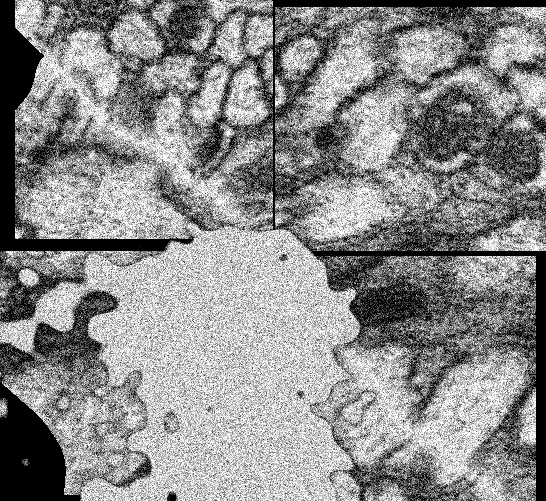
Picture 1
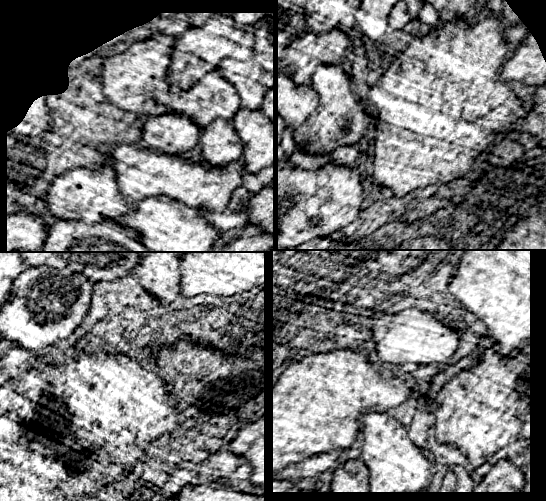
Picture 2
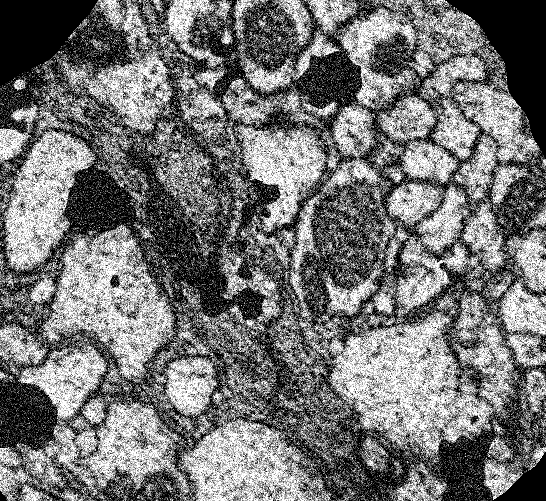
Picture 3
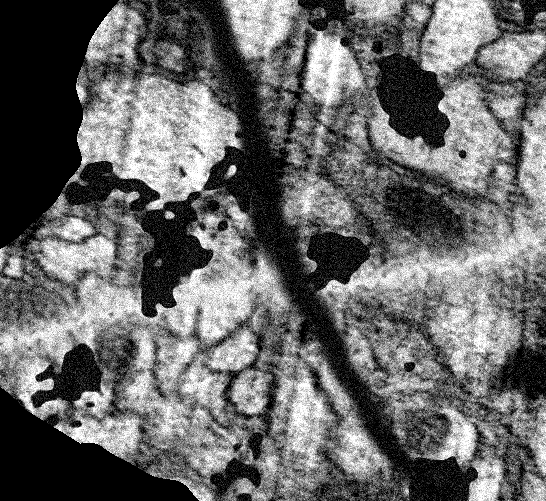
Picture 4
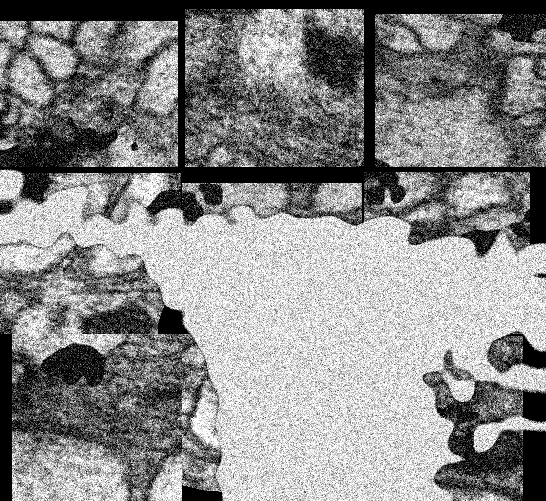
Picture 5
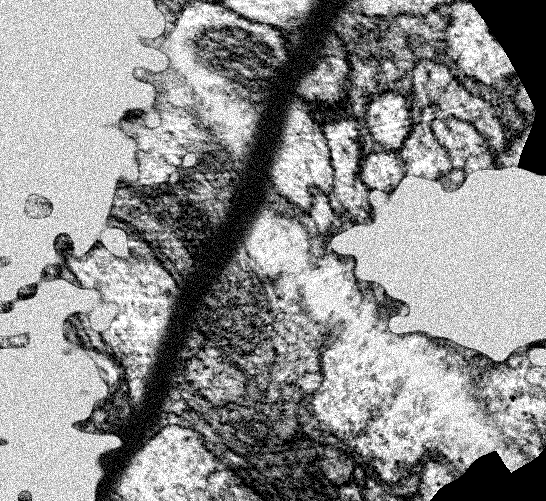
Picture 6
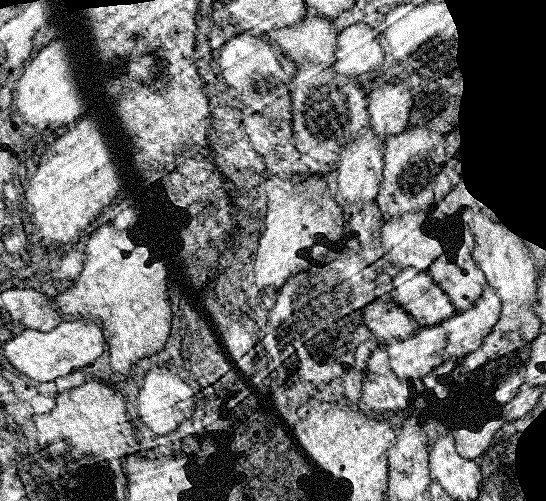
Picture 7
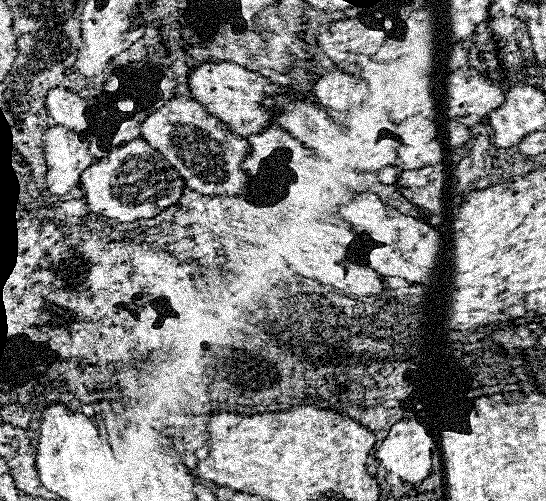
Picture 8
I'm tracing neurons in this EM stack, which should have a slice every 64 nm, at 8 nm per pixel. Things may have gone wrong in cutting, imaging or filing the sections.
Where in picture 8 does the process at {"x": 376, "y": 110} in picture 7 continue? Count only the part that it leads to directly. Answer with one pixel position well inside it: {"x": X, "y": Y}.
{"x": 228, "y": 91}

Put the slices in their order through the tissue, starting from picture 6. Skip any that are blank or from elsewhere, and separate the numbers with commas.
6, 8, 2, 1, 4, 5, 3, 7

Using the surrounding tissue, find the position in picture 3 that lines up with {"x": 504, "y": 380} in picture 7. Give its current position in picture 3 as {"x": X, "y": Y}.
{"x": 539, "y": 198}

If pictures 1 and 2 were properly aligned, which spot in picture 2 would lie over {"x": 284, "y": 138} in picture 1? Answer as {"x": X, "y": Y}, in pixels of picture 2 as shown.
{"x": 229, "y": 190}

